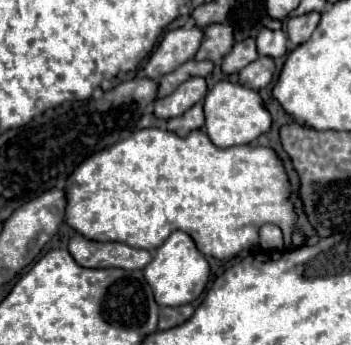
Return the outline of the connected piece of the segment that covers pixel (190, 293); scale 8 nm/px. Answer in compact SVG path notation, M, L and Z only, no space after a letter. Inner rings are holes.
M175 231L161 247L153 251L151 263L145 267L145 279L153 289L157 305L179 307L195 301L205 291L205 285L209 281L209 263L187 233Z

